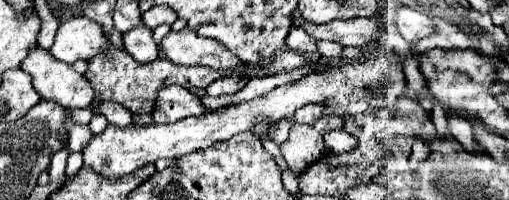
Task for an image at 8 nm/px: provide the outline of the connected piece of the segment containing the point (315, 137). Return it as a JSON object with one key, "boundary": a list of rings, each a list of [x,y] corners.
{"boundary":[[[296,122],[290,128],[288,140],[280,148],[286,164],[296,176],[300,170],[314,162],[314,156],[322,156],[326,152],[322,136],[318,132],[312,132],[312,126],[302,126]]]}

